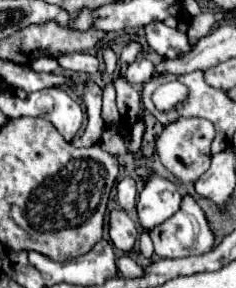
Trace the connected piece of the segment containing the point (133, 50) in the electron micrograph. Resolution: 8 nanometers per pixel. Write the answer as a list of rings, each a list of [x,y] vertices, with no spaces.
[[[129,43],[129,45],[123,49],[121,57],[119,57],[121,67],[127,67],[129,63],[133,63],[133,61],[137,59],[137,55],[139,55],[139,53],[141,53],[141,45],[139,45],[139,43]]]

